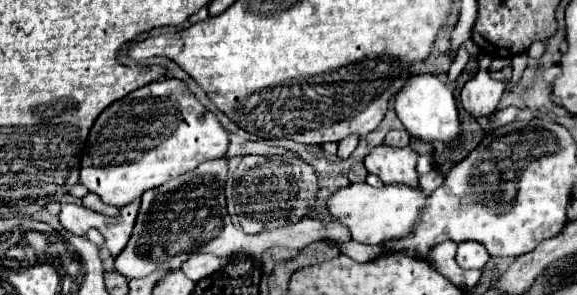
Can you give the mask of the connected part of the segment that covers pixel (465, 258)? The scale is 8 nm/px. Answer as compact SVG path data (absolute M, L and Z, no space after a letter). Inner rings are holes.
M461 242L457 246L457 256L455 256L457 264L461 268L477 268L481 270L487 260L489 260L489 252L485 252L485 248L477 242Z

